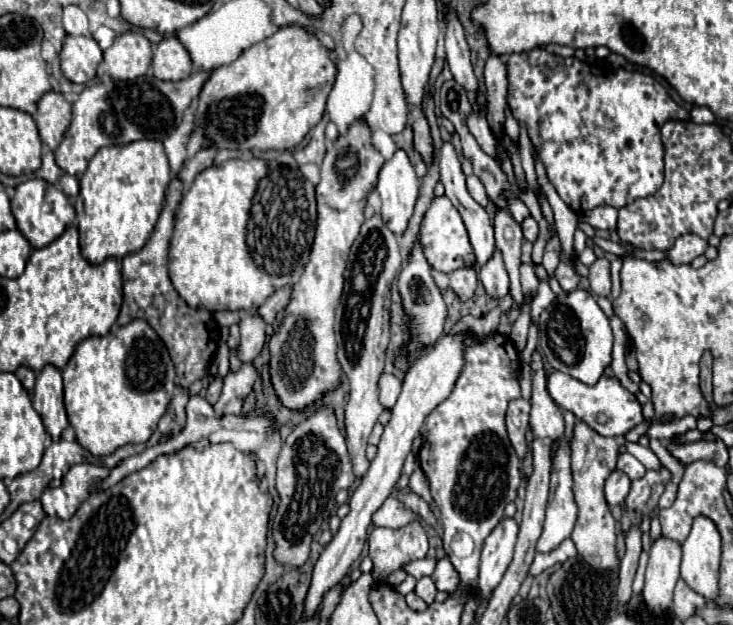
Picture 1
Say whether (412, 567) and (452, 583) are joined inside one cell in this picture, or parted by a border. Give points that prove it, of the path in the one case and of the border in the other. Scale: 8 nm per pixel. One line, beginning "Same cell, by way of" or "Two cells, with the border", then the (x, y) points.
Two cells, with the border (431, 576), (435, 572), (435, 567), (437, 566), (438, 560)

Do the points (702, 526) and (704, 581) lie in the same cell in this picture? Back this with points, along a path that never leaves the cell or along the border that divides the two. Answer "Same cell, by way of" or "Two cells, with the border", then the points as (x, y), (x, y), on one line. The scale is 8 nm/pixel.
Same cell, by way of (697, 552)

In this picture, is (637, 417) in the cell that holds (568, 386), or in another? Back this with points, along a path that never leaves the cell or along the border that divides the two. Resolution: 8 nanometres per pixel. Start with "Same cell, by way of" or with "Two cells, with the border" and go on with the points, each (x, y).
Same cell, by way of (609, 400), (626, 413), (637, 413)

